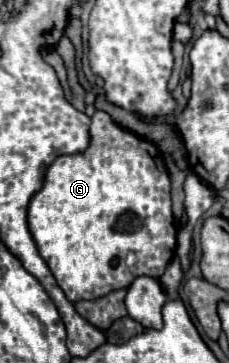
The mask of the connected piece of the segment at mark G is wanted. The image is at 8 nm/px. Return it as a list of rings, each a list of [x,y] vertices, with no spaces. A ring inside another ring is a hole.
[[[96,110],[90,124],[88,148],[70,156],[58,156],[46,170],[44,186],[28,206],[28,226],[40,256],[70,302],[96,300],[112,290],[128,288],[142,274],[160,278],[176,254],[176,226],[164,156],[152,142],[120,128],[106,112]],[[130,250],[138,258],[132,268],[126,266],[126,254]]]

